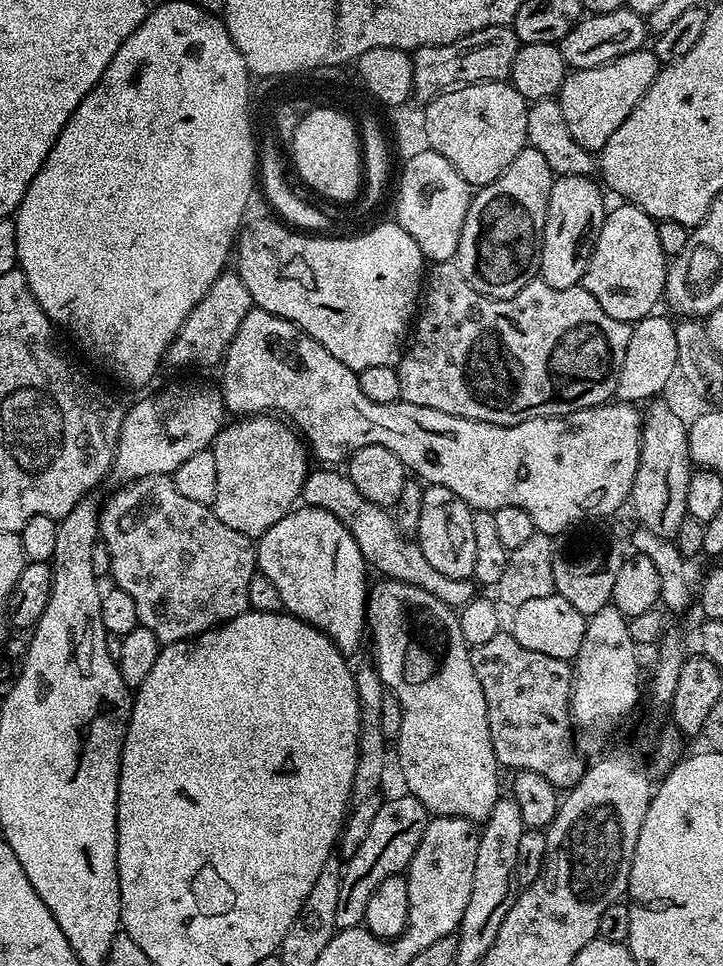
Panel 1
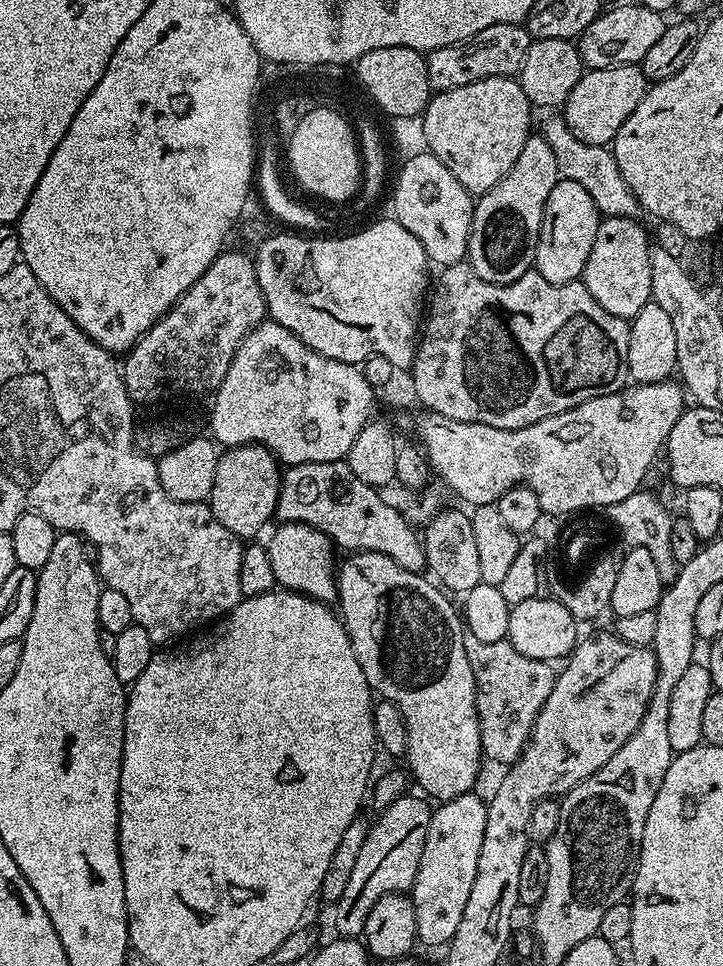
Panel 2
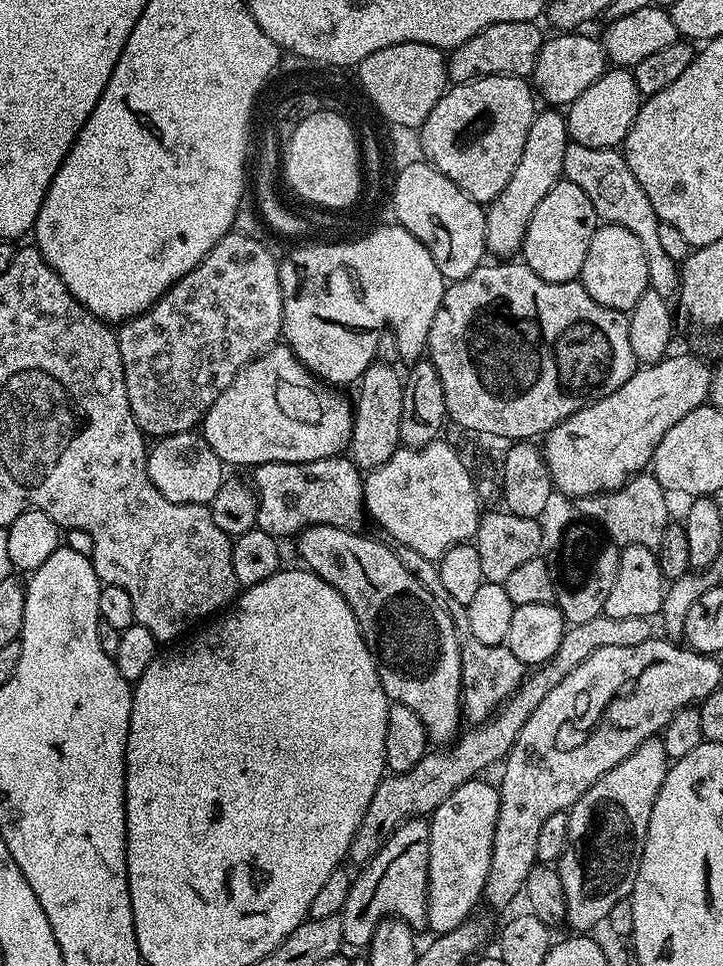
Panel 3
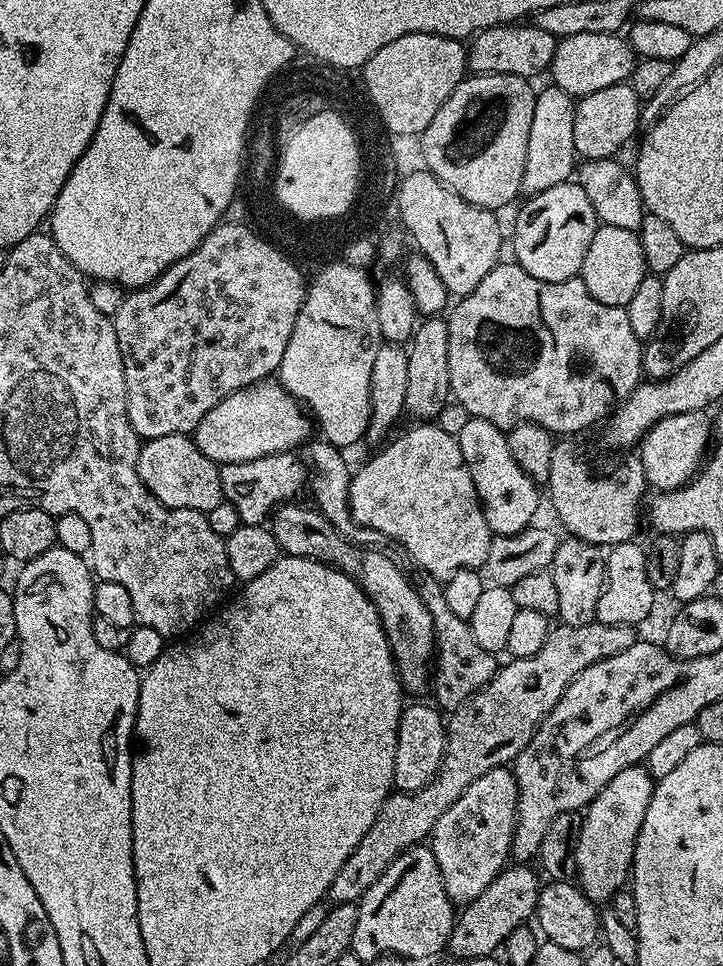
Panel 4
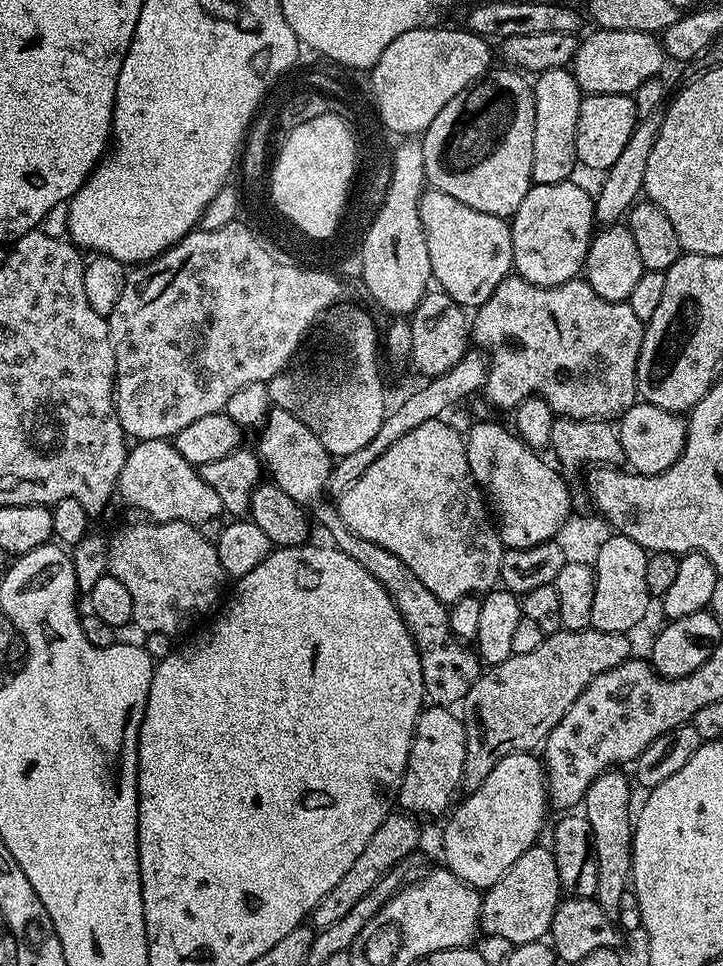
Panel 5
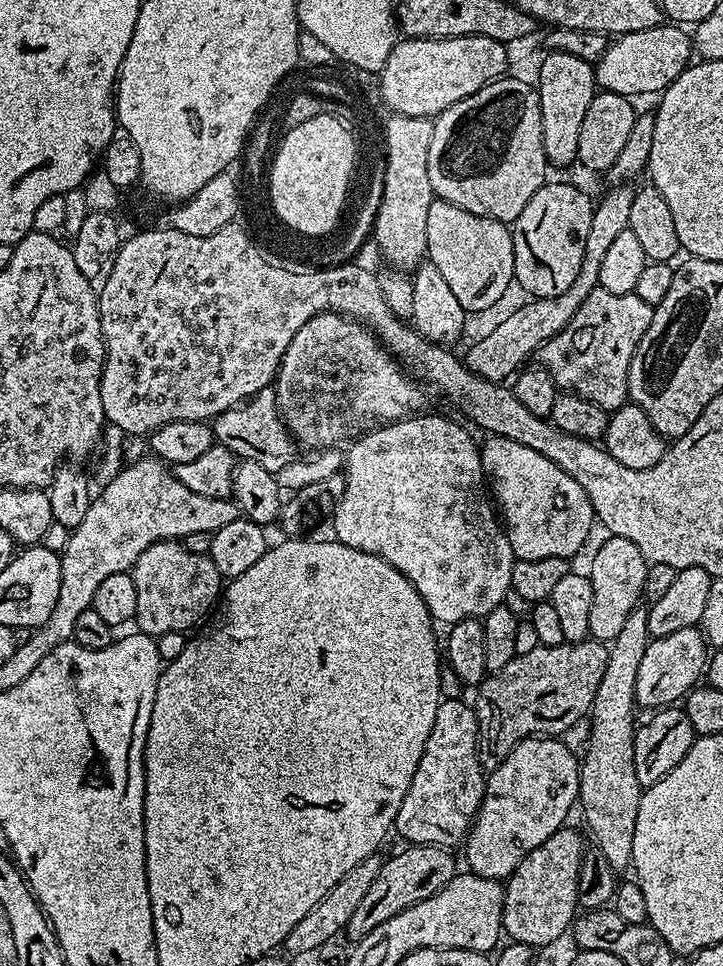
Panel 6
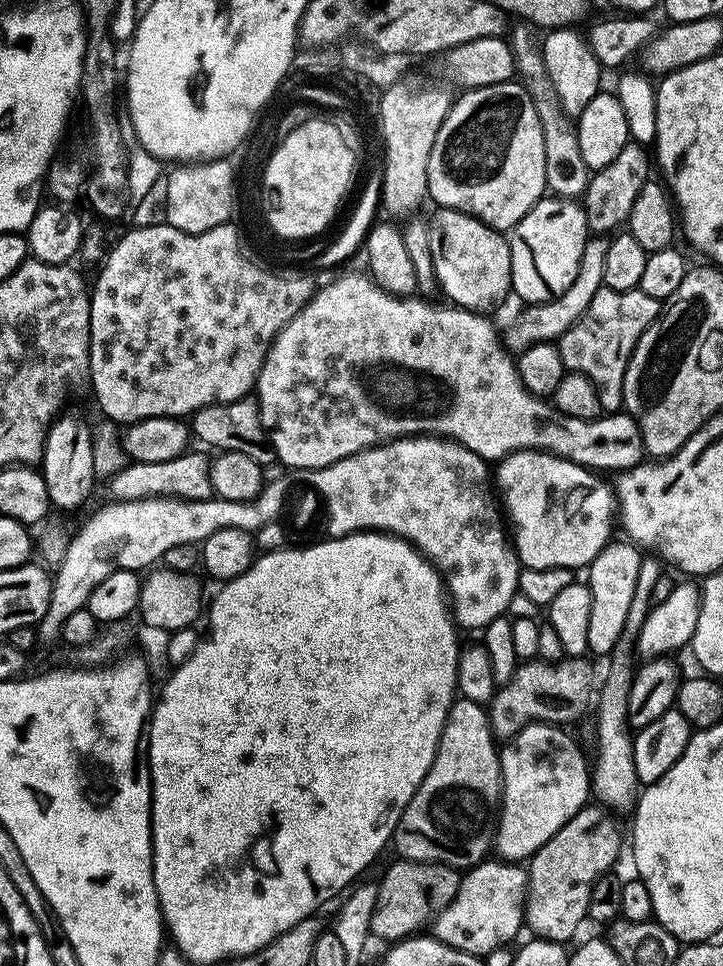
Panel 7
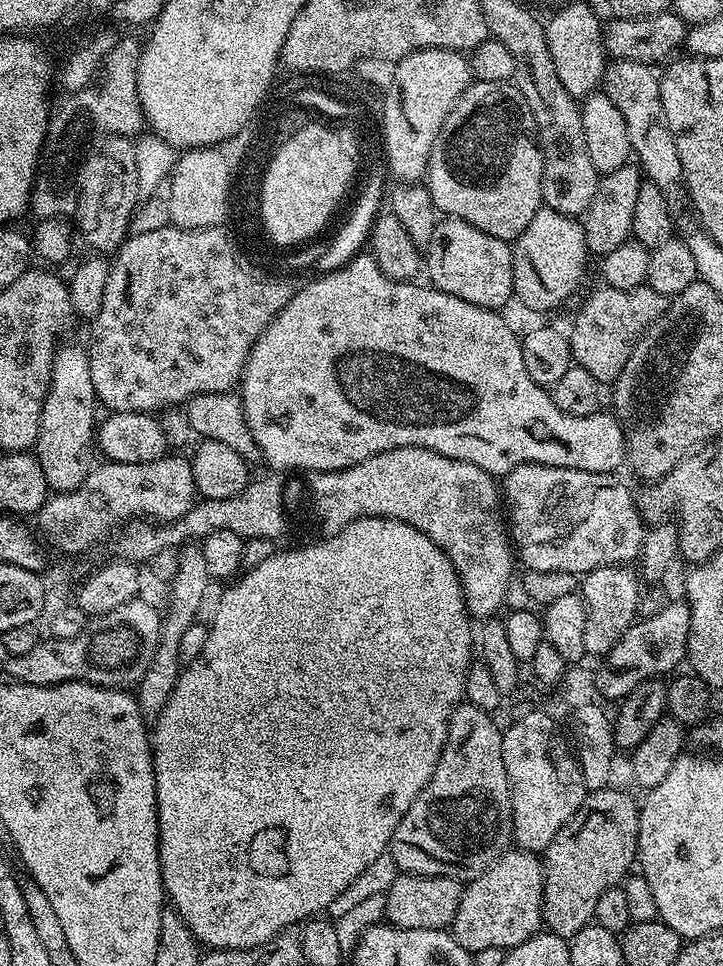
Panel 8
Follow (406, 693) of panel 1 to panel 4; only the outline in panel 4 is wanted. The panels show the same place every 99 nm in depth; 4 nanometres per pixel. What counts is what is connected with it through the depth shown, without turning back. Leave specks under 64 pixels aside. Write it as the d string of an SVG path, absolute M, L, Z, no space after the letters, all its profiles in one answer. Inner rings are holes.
M289 502L279 505L270 517L270 527L274 538L278 542L281 553L285 556L297 556L298 558L310 558L323 564L330 564L339 572L344 572L355 580L367 595L370 602L377 610L377 616L381 622L381 628L388 639L388 645L392 652L392 661L396 664L396 675L400 678L400 683L409 693L420 692L429 687L430 669L434 664L434 649L436 646L436 635L434 634L434 622L430 610L426 610L423 595L418 591L417 585L412 584L404 577L404 572L391 559L391 555L382 552L370 552L362 548L357 548L346 538L338 534L338 530L329 520L316 511L315 507L308 508L301 502Z

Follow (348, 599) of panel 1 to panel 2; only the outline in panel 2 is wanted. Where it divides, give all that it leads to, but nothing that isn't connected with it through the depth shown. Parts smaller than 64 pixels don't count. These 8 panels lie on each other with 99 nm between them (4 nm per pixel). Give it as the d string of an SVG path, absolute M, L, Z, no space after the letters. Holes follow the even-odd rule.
M281 523L279 527L280 529L266 540L277 585L290 592L300 592L312 600L335 601L338 596L338 552L330 537L309 524Z

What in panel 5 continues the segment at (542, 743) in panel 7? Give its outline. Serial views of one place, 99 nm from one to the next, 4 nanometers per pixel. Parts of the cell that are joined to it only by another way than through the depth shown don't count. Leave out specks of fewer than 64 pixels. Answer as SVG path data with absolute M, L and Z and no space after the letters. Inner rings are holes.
M515 752L502 758L482 778L482 786L471 789L467 795L443 821L443 863L471 888L487 890L539 841L536 839L544 828L544 815L550 812L548 782L541 757L532 752Z

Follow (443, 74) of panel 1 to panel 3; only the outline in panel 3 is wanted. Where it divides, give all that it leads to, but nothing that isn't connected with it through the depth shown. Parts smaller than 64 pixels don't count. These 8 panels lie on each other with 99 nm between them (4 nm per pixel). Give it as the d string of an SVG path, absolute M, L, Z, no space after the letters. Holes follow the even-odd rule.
M498 22L462 42L462 46L447 53L448 78L452 84L465 84L471 80L481 80L487 76L523 76L531 77L534 62L542 50L546 36L540 33L539 23Z

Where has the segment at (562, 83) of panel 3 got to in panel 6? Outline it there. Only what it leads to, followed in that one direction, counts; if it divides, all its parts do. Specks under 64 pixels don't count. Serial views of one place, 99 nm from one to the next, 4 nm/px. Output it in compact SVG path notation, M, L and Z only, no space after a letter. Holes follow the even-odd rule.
M662 22L650 30L618 36L595 61L596 87L629 98L644 96L647 92L660 94L671 89L674 78L685 75L690 64L688 59L693 59L693 56L691 35L683 27L671 22Z

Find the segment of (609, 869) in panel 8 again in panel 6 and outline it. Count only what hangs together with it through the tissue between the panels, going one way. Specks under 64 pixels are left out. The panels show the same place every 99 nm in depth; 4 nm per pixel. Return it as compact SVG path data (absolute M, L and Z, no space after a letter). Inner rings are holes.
M565 826L550 834L542 846L534 846L534 850L518 862L504 884L502 922L509 941L539 950L573 927L578 916L578 874L585 851L583 838L571 826Z

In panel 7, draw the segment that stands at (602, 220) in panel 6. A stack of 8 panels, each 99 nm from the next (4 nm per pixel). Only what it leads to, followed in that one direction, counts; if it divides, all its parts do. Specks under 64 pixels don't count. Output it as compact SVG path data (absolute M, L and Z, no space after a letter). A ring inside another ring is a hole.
M589 235L586 246L582 250L578 278L574 278L574 282L570 282L570 290L566 290L566 294L545 304L527 305L523 309L525 312L505 332L502 332L502 343L509 353L519 354L535 344L559 341L560 337L565 336L576 325L578 318L582 318L582 314L590 306L590 302L594 302L594 294L598 294L598 290L604 287L608 242L607 235Z

